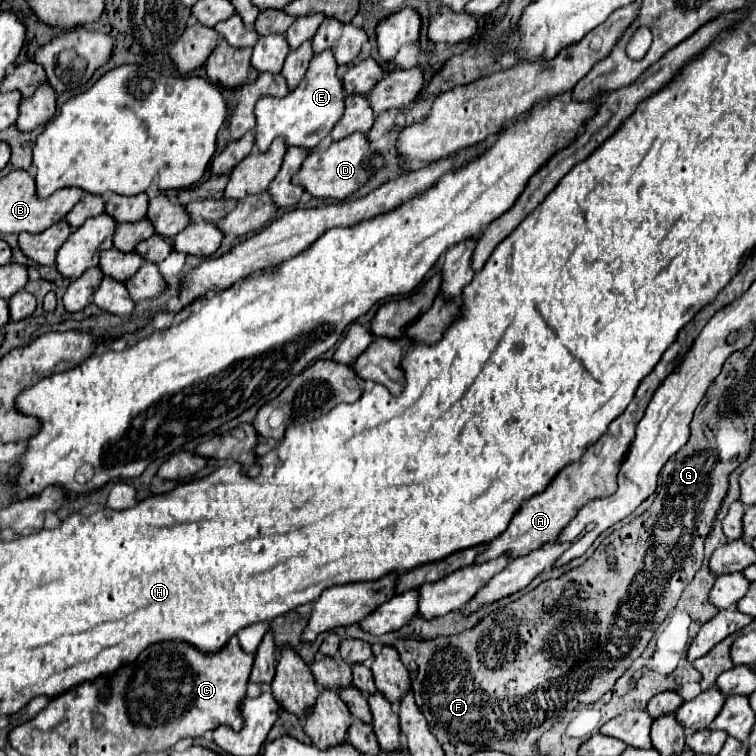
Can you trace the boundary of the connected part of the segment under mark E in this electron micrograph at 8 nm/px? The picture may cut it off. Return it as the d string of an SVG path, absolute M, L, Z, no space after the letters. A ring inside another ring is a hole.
M322 52L310 60L310 68L298 84L296 90L292 90L284 98L272 98L264 96L258 100L254 112L256 112L256 128L254 128L254 144L258 152L266 152L274 138L284 138L286 146L298 146L306 150L314 150L322 138L330 134L334 124L342 118L344 112L344 90L342 82L336 76L336 62L332 52Z

